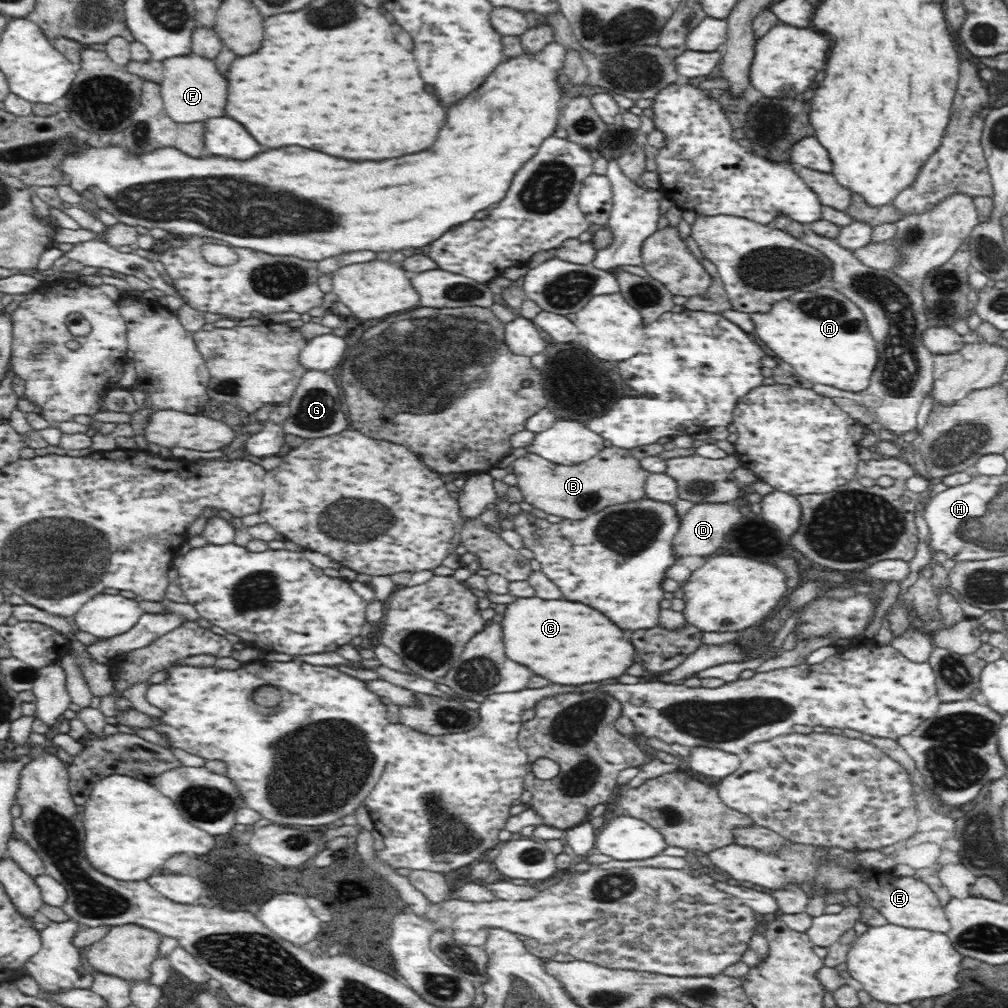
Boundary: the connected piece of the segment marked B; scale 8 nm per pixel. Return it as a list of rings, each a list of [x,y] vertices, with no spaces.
[[[610,447],[590,460],[572,466],[559,465],[540,455],[526,453],[512,461],[509,471],[518,479],[516,488],[525,502],[546,514],[568,520],[582,520],[607,506],[642,500],[645,498],[645,483],[649,475],[628,450]]]

